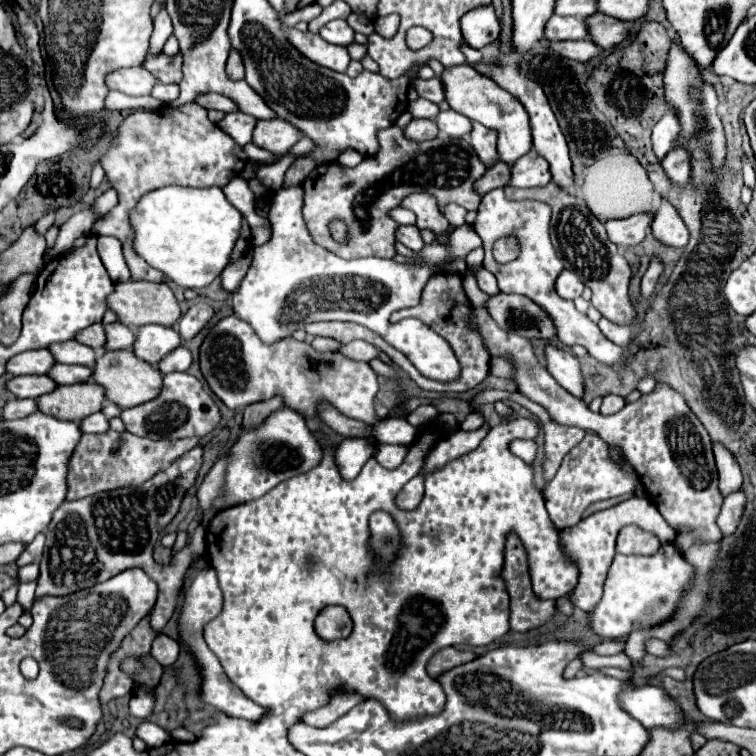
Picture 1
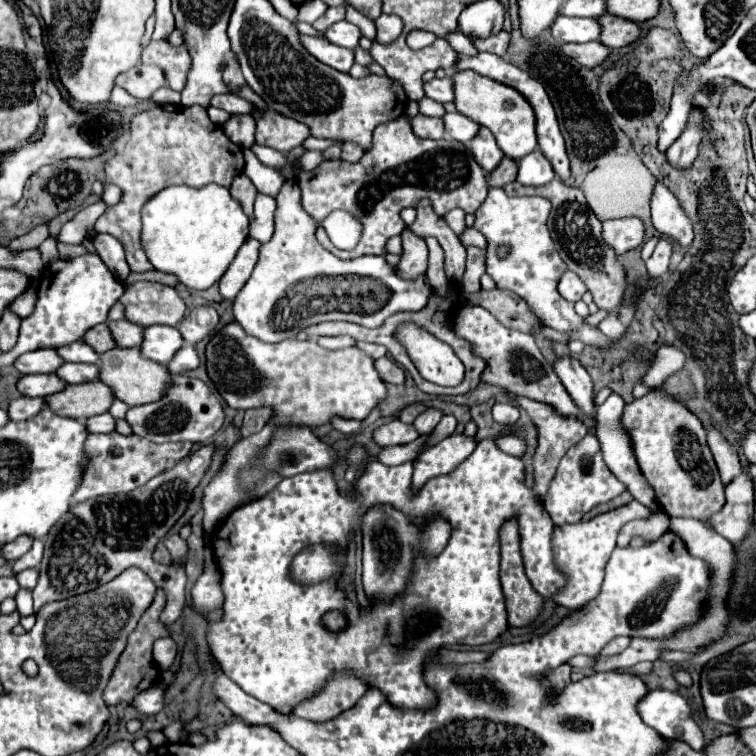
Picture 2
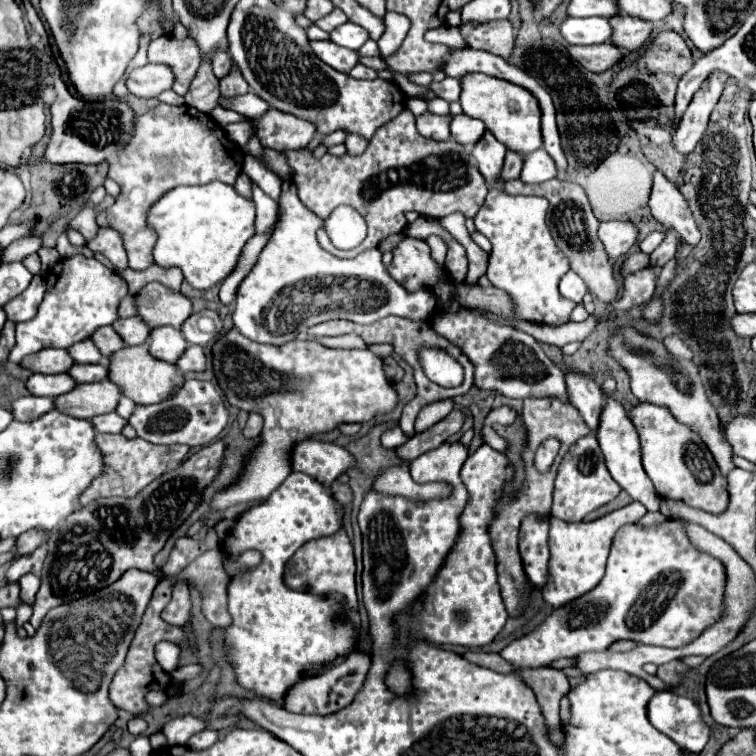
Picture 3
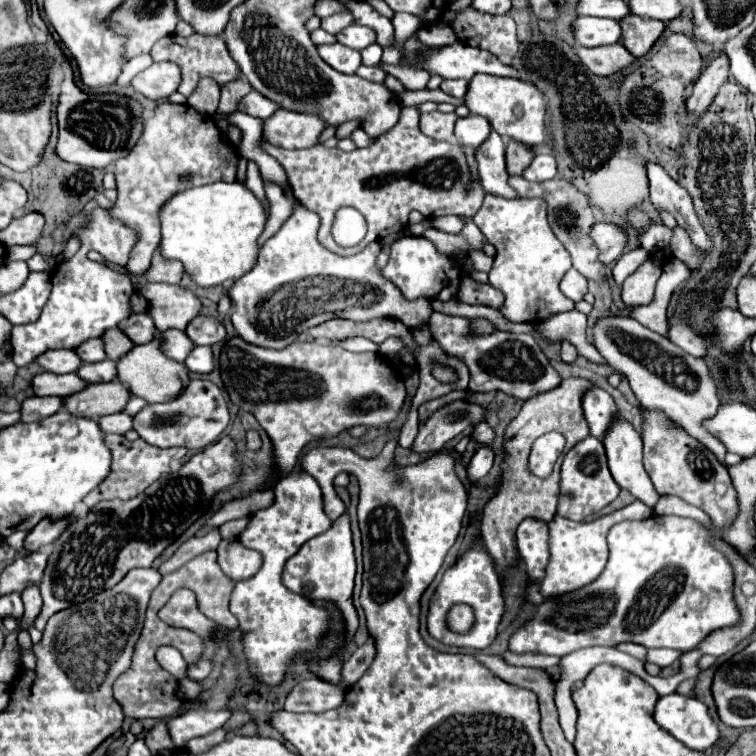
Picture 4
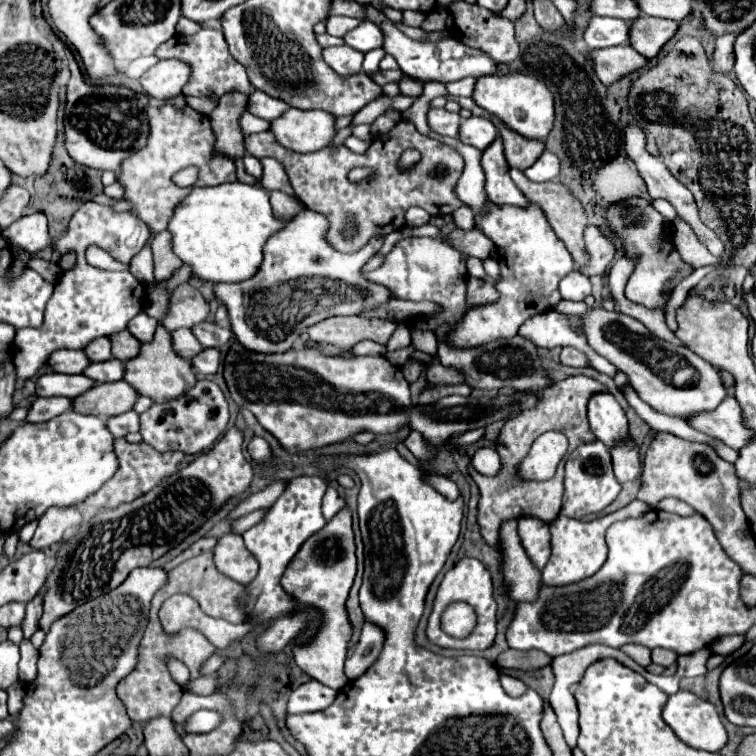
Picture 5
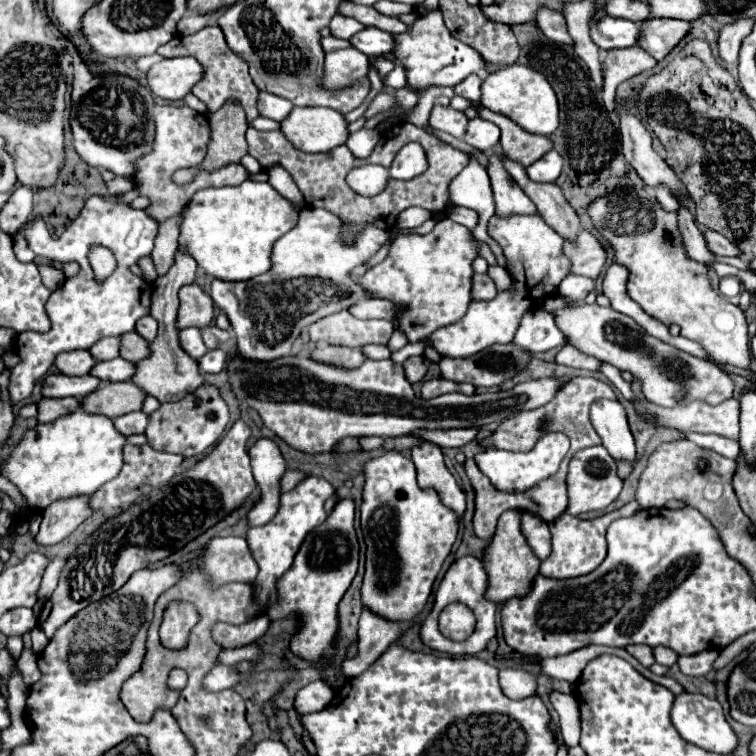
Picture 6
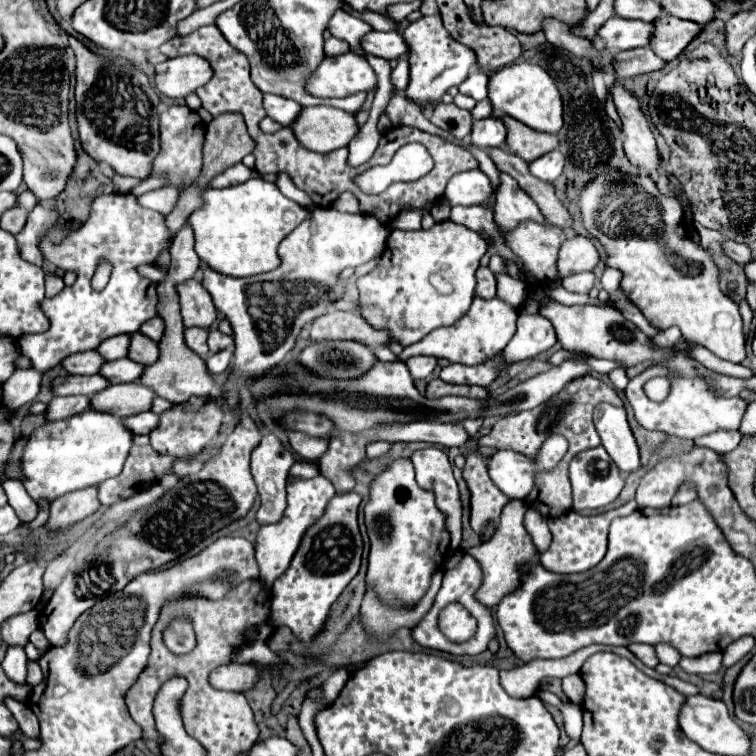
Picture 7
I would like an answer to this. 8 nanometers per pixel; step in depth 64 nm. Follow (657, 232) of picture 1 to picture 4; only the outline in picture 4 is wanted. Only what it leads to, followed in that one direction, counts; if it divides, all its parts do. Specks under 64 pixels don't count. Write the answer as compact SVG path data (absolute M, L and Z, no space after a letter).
M648 164L646 168L650 180L650 202L656 206L656 210L666 210L668 214L672 214L678 226L682 226L688 232L694 246L710 250L712 242L696 218L692 198L688 196L688 192L678 182L674 182L660 164Z

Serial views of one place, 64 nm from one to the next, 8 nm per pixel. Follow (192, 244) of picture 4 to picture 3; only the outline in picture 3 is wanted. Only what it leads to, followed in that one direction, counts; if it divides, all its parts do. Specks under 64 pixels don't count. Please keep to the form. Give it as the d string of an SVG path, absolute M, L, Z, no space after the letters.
M222 182L176 186L148 210L148 226L158 236L154 262L162 268L180 268L192 288L206 290L234 270L240 250L254 234L254 216L254 202L242 198L234 186Z

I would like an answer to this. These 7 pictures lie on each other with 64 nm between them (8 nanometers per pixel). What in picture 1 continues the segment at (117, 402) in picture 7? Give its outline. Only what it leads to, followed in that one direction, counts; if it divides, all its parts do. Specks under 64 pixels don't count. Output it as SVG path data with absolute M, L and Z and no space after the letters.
M80 382L70 386L56 386L52 392L36 398L38 410L58 420L80 422L84 416L100 412L104 402L104 388L96 382Z

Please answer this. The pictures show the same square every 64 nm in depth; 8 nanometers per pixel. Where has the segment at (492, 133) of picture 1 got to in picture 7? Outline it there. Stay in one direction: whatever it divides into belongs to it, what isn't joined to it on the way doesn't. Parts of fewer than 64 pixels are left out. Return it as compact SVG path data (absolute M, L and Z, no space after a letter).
M500 172L500 184L496 186L496 204L494 204L494 220L510 230L522 220L536 220L544 224L544 218L530 196L526 196L520 186L512 180L512 176Z

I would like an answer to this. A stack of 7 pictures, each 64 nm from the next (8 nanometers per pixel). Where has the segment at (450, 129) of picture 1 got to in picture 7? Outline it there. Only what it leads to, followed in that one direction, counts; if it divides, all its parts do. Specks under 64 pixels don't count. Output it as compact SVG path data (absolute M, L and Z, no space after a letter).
M484 118L472 124L470 142L480 148L500 148L506 138L506 128L498 118Z

